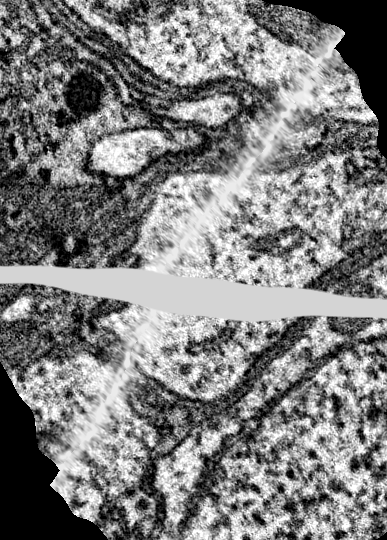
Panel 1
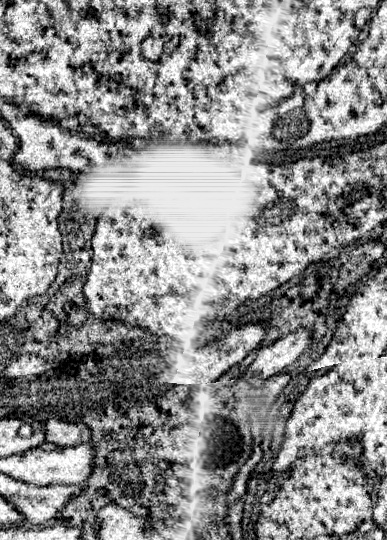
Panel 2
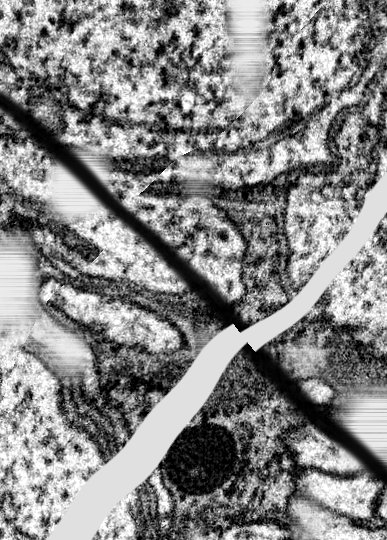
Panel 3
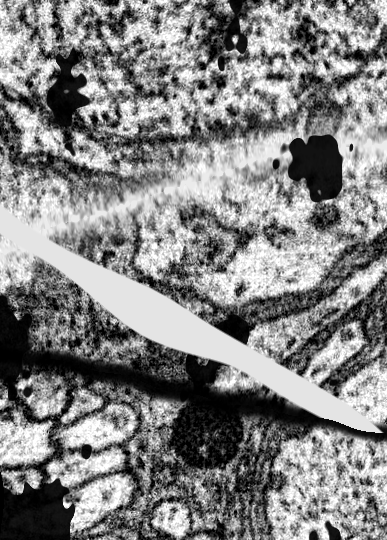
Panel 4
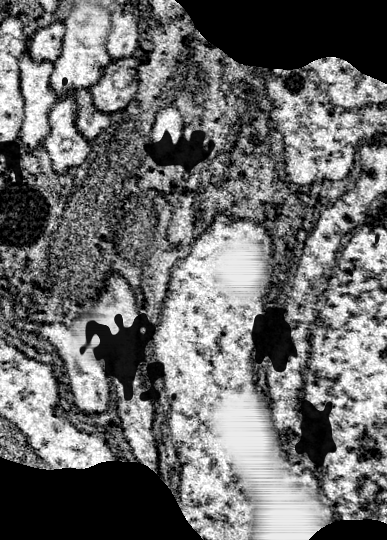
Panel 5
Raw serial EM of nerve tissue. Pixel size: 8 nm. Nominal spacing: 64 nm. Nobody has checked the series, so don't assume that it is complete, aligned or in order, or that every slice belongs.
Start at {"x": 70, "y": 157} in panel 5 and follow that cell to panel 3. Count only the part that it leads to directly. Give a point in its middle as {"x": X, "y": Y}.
{"x": 311, "y": 448}

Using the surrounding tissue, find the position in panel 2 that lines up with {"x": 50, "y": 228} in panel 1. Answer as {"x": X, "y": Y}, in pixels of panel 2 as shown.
{"x": 109, "y": 395}

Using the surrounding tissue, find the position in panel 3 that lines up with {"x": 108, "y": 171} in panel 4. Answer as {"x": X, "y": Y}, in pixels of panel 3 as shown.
{"x": 251, "y": 185}

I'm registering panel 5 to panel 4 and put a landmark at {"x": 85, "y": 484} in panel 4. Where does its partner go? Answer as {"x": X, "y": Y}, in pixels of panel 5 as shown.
{"x": 20, "y": 87}

